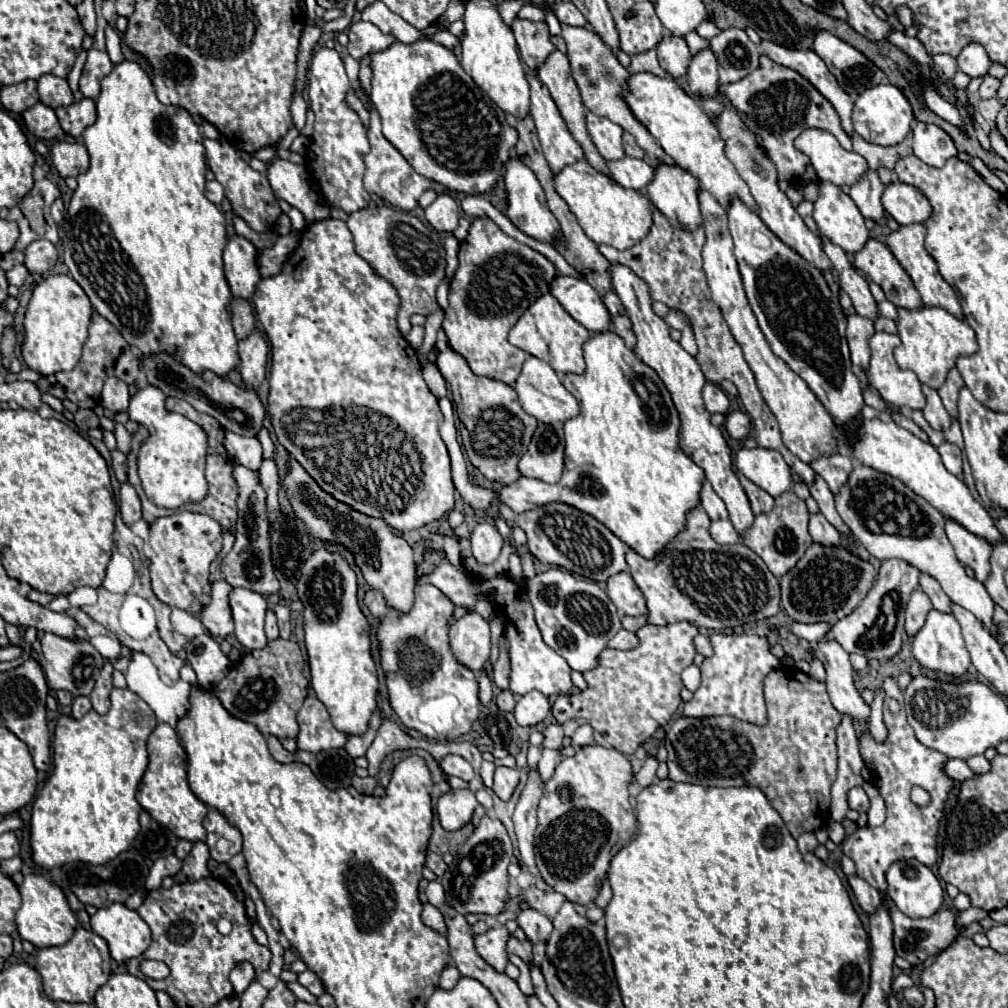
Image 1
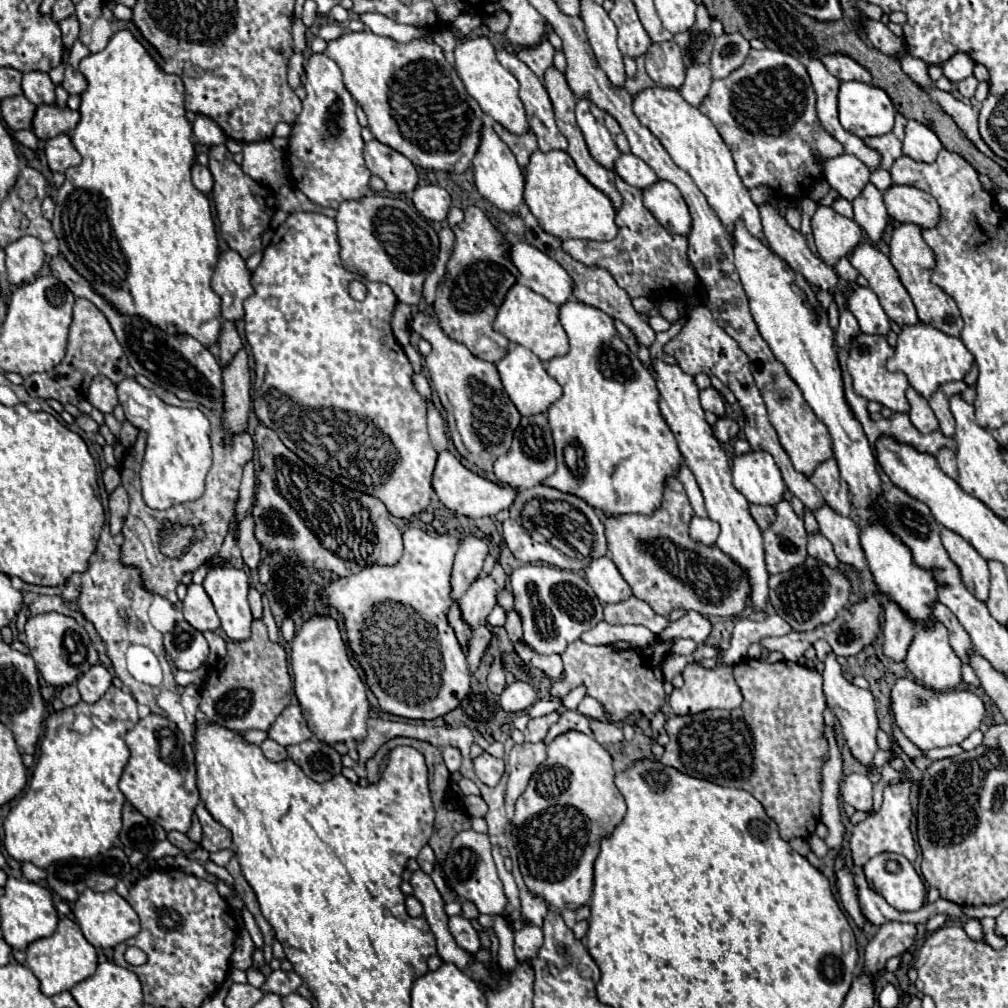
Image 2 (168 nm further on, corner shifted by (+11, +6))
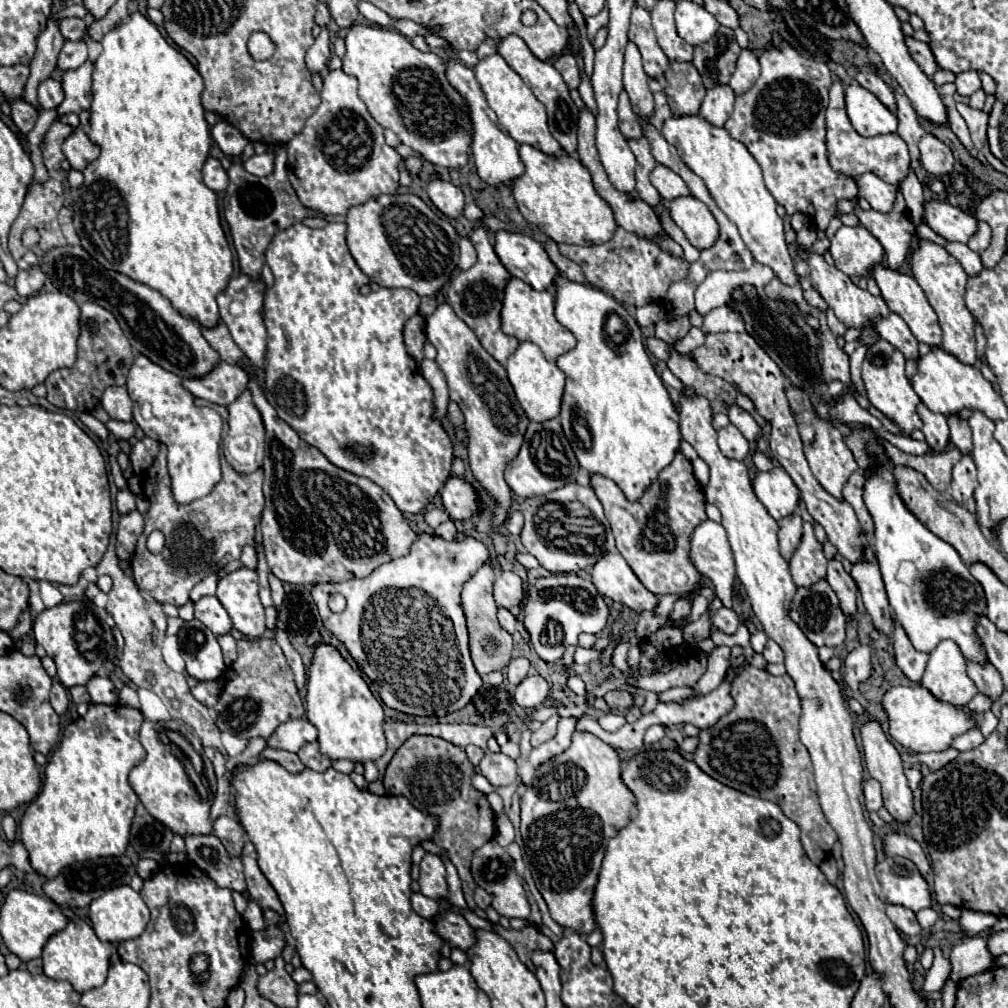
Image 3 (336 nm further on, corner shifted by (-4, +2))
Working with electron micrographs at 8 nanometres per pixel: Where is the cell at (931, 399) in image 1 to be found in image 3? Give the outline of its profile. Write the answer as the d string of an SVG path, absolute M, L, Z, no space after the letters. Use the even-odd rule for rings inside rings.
M924 403L918 405L918 415L924 421L922 433L926 435L926 443L934 449L934 451L942 451L950 439L950 431L948 431L948 421L944 415L932 413Z

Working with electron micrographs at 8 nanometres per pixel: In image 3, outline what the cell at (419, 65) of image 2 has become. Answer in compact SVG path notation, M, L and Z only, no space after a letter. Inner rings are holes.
M356 23L348 29L344 41L346 55L342 57L342 71L358 79L358 95L366 103L370 115L384 129L392 129L404 145L416 149L426 161L434 163L436 167L464 167L472 143L472 121L468 119L468 107L464 107L464 97L448 83L444 75L444 61L436 53L420 53L402 33L386 27Z

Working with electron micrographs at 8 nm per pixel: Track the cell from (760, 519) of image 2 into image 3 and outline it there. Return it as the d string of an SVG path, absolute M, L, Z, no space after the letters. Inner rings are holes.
M790 515L780 521L780 553L786 561L794 555L802 539L802 519L800 515Z

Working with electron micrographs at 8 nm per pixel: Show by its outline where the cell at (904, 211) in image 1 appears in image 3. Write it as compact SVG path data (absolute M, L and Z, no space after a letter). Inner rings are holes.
M930 201L924 205L924 221L946 241L968 243L968 239L978 231L978 221L974 215L950 205L948 201Z

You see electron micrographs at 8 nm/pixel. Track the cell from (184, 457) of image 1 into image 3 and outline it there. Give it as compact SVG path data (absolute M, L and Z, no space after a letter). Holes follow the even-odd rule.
M136 355L126 389L134 401L134 421L144 435L168 447L168 471L172 477L172 491L178 503L190 503L212 491L220 481L220 431L222 417L208 407L196 407L194 395L182 387L182 377L152 363L144 355Z

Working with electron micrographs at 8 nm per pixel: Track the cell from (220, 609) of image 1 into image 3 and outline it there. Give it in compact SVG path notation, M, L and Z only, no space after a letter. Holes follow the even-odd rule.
M202 597L194 607L196 607L194 617L202 621L214 635L230 633L232 621L216 597Z

